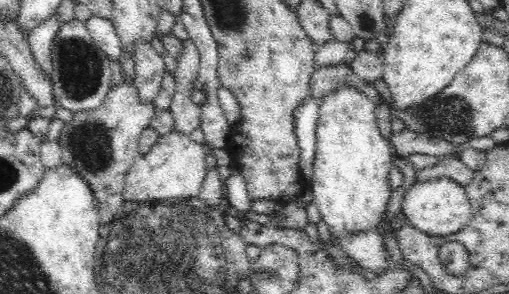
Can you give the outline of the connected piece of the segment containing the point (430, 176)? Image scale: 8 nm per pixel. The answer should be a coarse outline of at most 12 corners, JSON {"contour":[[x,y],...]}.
{"contour":[[440,157],[415,175],[418,182],[450,178],[462,188],[473,172],[459,157]]}

